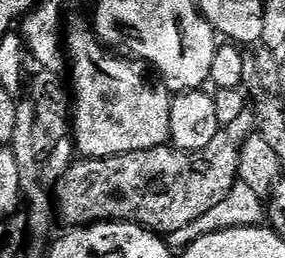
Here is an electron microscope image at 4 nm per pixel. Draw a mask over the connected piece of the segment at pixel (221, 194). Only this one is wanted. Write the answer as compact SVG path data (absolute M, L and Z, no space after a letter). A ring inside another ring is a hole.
M248 109L237 121L222 124L205 149L181 151L168 145L104 159L76 158L63 176L54 180L54 210L72 228L118 221L148 227L165 237L189 225L189 221L197 221L229 197L229 189L239 182L241 145L253 134L255 117Z

